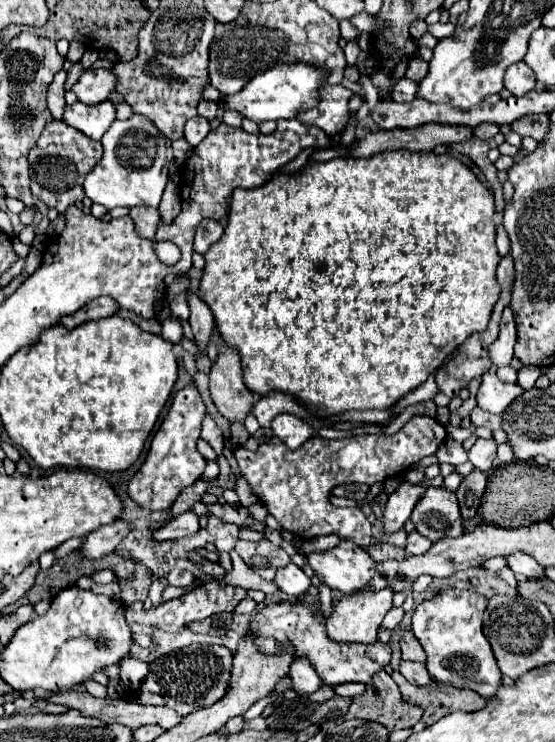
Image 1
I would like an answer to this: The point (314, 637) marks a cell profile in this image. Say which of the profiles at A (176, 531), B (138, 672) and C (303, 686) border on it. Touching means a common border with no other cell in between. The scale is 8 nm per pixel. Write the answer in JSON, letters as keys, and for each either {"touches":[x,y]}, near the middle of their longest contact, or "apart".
{"A":"apart","B":"apart","C":{"touches":[312,667]}}

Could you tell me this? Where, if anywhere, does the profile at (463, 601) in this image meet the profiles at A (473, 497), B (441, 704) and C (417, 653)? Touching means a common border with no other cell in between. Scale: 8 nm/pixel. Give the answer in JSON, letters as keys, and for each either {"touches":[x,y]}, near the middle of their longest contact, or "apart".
{"A":"apart","B":{"touches":[461,688]},"C":{"touches":[420,644]}}

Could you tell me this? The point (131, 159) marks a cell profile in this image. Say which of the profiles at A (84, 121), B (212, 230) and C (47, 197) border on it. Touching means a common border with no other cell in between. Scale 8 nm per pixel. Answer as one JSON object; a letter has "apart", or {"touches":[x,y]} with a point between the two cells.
{"A":{"touches":[108,129]},"B":"apart","C":{"touches":[93,168]}}

